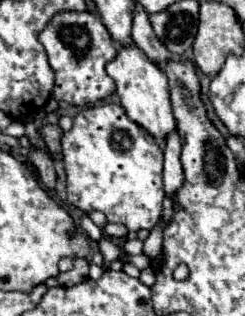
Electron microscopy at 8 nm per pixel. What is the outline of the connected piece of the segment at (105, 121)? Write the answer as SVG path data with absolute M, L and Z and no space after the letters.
M119 104L83 108L73 118L73 128L61 138L65 162L67 200L91 214L95 210L133 232L151 230L163 212L163 150L139 124L131 122Z

